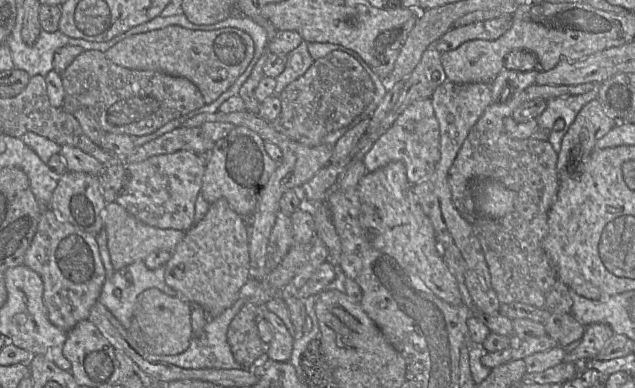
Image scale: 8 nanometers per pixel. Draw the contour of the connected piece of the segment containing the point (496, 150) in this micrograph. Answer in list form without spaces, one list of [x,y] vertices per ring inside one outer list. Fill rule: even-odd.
[[[583,83],[583,84],[572,85],[572,86],[533,84],[533,85],[529,86],[528,88],[519,92],[517,95],[515,95],[515,97],[508,103],[497,103],[497,102],[491,103],[486,108],[486,110],[484,111],[482,116],[479,118],[479,120],[476,122],[476,124],[469,131],[466,139],[464,140],[463,144],[462,144],[462,146],[461,146],[461,148],[460,148],[460,150],[459,150],[459,152],[454,160],[454,162],[452,163],[452,165],[449,169],[448,182],[449,182],[449,186],[451,189],[452,202],[453,202],[454,206],[456,207],[456,209],[458,210],[458,212],[461,214],[461,216],[466,221],[468,221],[469,224],[472,226],[473,232],[480,242],[480,245],[482,247],[482,250],[483,250],[483,253],[485,256],[485,260],[486,260],[486,263],[488,265],[489,272],[490,272],[492,288],[494,289],[494,291],[497,295],[498,301],[501,304],[523,303],[523,304],[527,304],[527,305],[532,305],[536,308],[545,308],[547,294],[557,280],[557,273],[556,273],[556,269],[555,269],[554,265],[552,264],[549,256],[547,255],[547,253],[544,250],[544,240],[548,234],[548,229],[549,229],[548,228],[549,211],[550,211],[551,206],[553,205],[553,203],[556,200],[557,192],[558,192],[558,188],[559,188],[559,177],[558,177],[558,173],[557,173],[558,153],[556,153],[554,151],[552,145],[548,141],[540,141],[540,140],[536,140],[533,138],[524,139],[524,140],[518,140],[518,139],[512,138],[505,131],[504,120],[507,117],[511,117],[514,110],[516,108],[518,108],[519,106],[521,106],[522,104],[524,104],[525,102],[535,100],[535,99],[547,100],[547,99],[556,98],[556,97],[581,95],[581,94],[584,94],[584,93],[587,93],[587,92],[593,90],[598,85],[599,84],[595,84],[595,83]],[[485,179],[498,181],[498,182],[502,183],[505,187],[507,187],[508,189],[512,190],[515,193],[516,198],[515,198],[515,202],[514,202],[514,207],[513,207],[512,211],[509,214],[507,214],[506,216],[499,218],[499,219],[492,219],[492,218],[481,216],[480,214],[477,213],[476,209],[475,209],[475,205],[474,205],[474,199],[473,199],[473,186],[477,181],[481,181],[481,180],[485,180]]]

